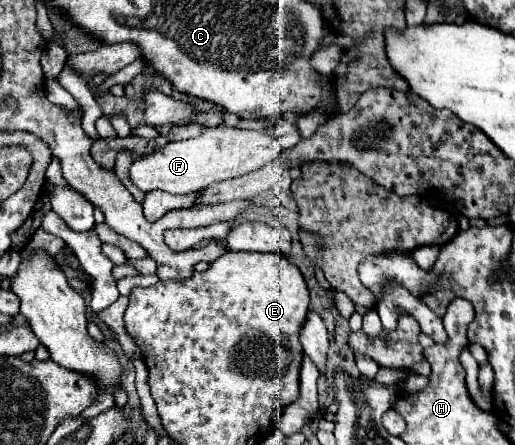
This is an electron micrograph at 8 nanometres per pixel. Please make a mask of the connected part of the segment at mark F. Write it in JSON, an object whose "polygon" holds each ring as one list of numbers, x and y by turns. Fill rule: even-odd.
{"polygon":[[281,119,277,125,273,123,261,131,237,129,227,125,207,127,195,139,171,141,163,149,157,149,155,153,135,157,129,167,129,179,141,191,161,189,173,195,195,193,201,187,209,187,211,183,241,177,245,173,265,167,279,157,282,151,295,147,299,141,301,135,297,123,291,119]]}

